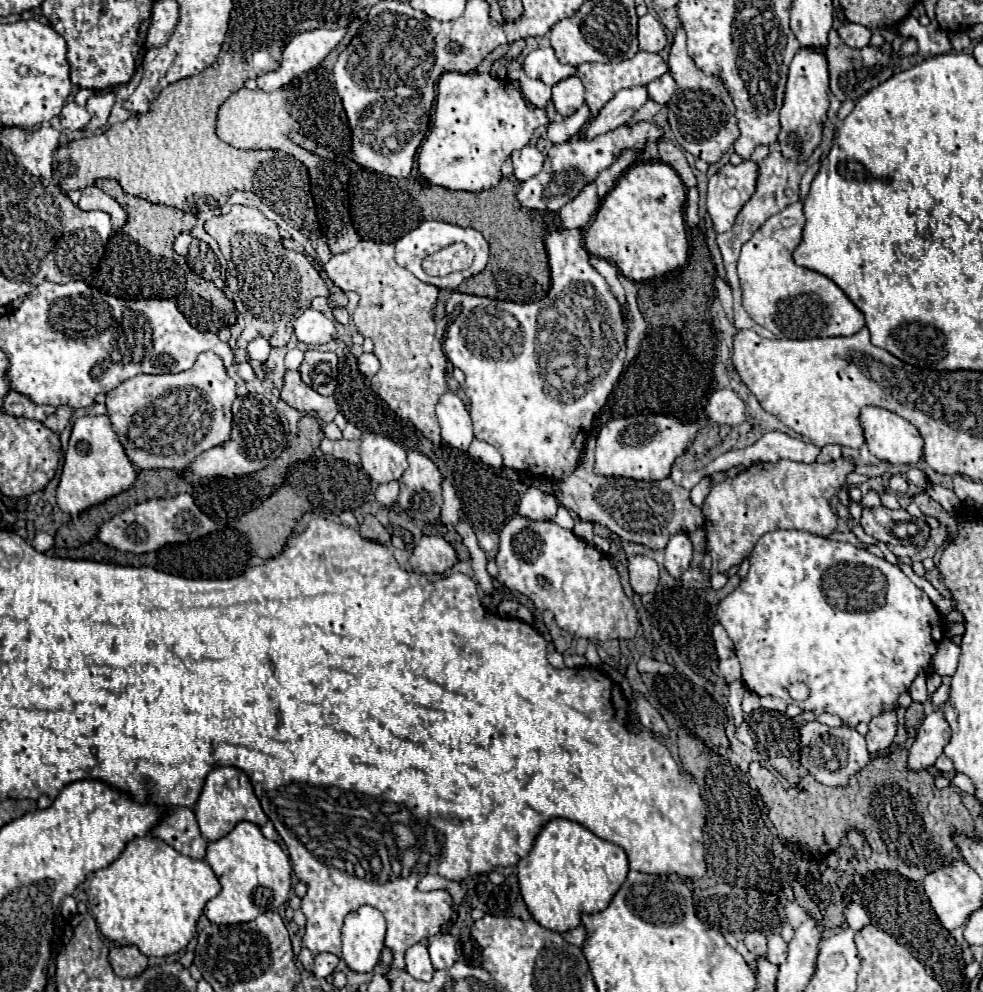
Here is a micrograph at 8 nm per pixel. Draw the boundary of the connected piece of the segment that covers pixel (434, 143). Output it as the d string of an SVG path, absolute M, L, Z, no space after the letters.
M446 72L436 82L434 120L418 152L418 170L436 186L482 192L500 182L504 158L510 156L512 150L524 148L530 142L534 128L548 126L550 142L560 144L578 134L588 118L588 108L580 108L564 122L550 124L546 110L528 106L512 82L478 72Z

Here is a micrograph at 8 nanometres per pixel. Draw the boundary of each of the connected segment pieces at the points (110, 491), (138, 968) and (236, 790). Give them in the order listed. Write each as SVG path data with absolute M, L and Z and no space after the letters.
M104 414L94 418L92 416L76 418L68 450L64 454L60 484L56 488L56 500L60 510L76 516L86 508L128 490L134 480L136 480L136 468L130 464L128 456L124 456L124 448L118 436L114 434L108 416Z
M114 946L110 950L110 964L118 976L138 976L144 972L148 958L136 946Z
M214 768L208 774L204 788L202 788L202 794L194 806L194 814L196 814L198 826L200 826L202 838L206 842L220 840L242 820L254 822L258 826L262 826L266 822L266 814L262 812L260 802L254 796L254 790L252 790L248 776L244 772L240 772L238 768Z

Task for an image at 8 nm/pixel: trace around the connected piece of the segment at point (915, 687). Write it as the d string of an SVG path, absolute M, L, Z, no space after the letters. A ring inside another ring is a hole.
M924 670L924 672L920 672L918 676L916 676L916 680L912 682L912 686L910 686L910 696L912 696L912 700L914 702L926 702L928 700L928 692L926 692L926 676L928 676L928 672Z

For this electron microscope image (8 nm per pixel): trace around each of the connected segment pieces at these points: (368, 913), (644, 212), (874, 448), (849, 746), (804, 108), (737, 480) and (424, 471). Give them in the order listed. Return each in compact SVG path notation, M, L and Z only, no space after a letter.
M372 906L350 912L342 928L342 958L354 972L372 972L384 948L386 922Z
M648 160L632 164L616 182L616 186L602 200L596 216L584 232L584 246L592 256L614 262L616 268L628 280L652 280L664 274L670 274L686 264L688 258L688 240L684 228L684 200L686 188L680 176L662 160Z
M866 406L860 412L860 424L862 424L864 436L866 436L866 444L878 460L900 466L900 464L914 464L922 458L922 436L920 436L920 432L908 420L900 418L898 414L884 410L884 408L878 408L878 406Z
M806 722L800 728L800 764L822 784L844 786L848 778L870 762L866 740L854 728L830 728L820 722Z
M800 48L790 64L784 108L780 110L782 134L778 136L780 150L792 160L806 160L822 140L822 124L828 112L828 62L824 48Z
M840 458L828 464L778 460L752 464L738 476L716 484L708 494L708 504L702 508L708 526L706 544L710 544L710 554L714 560L710 576L716 572L728 572L732 566L740 566L766 532L782 528L804 530L824 538L830 536L838 522L830 500L844 486L844 480L852 470L854 462L850 458Z
M410 450L408 470L400 478L398 504L410 518L418 522L438 520L442 504L440 482L442 474L436 468L436 464L422 452Z

